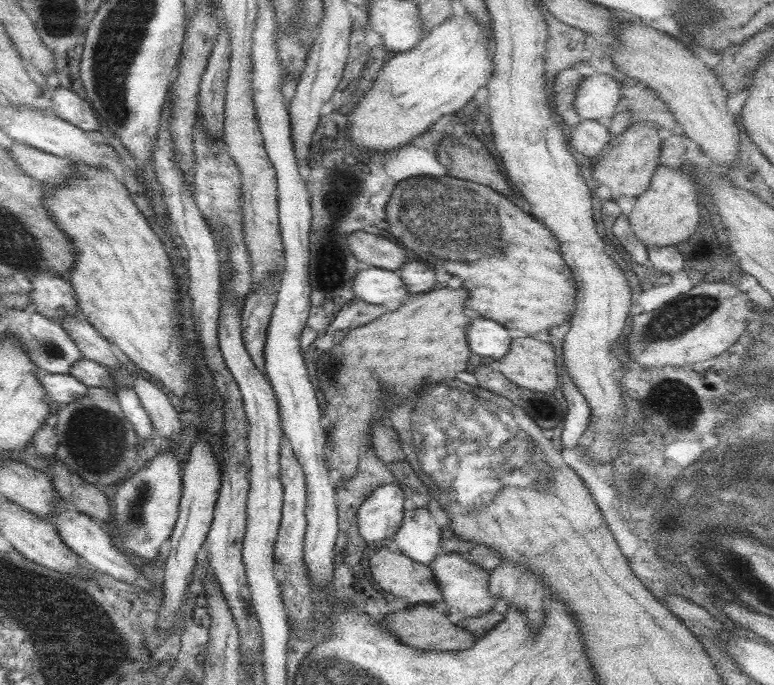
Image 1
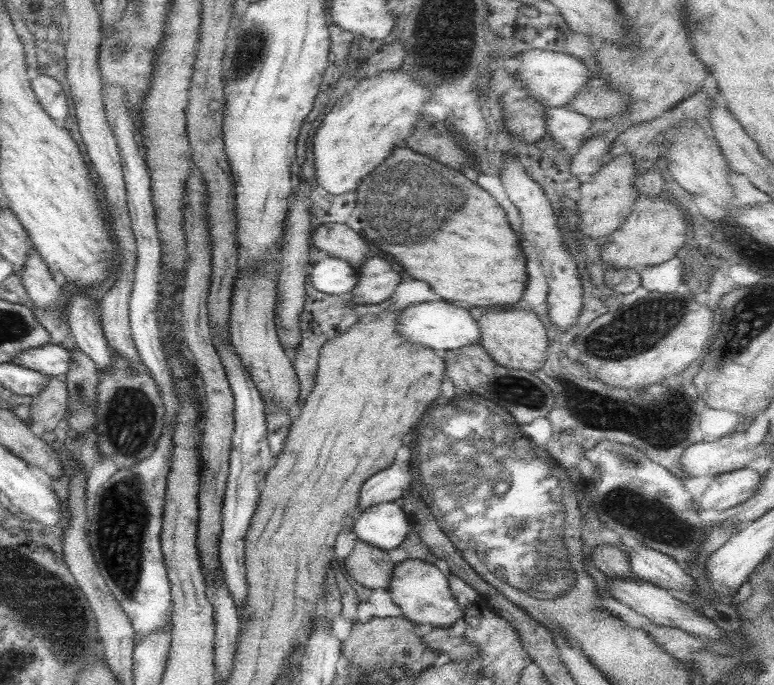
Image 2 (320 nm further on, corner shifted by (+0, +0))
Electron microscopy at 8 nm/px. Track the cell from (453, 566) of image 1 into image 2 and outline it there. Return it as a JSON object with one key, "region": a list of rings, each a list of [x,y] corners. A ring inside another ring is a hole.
{"region":[[[410,530],[398,548],[405,552],[407,559],[394,563],[386,590],[391,602],[401,610],[401,617],[415,625],[429,624],[432,628],[446,628],[462,618],[463,610],[455,602],[446,577],[432,565],[436,557],[423,547],[419,537]]]}

